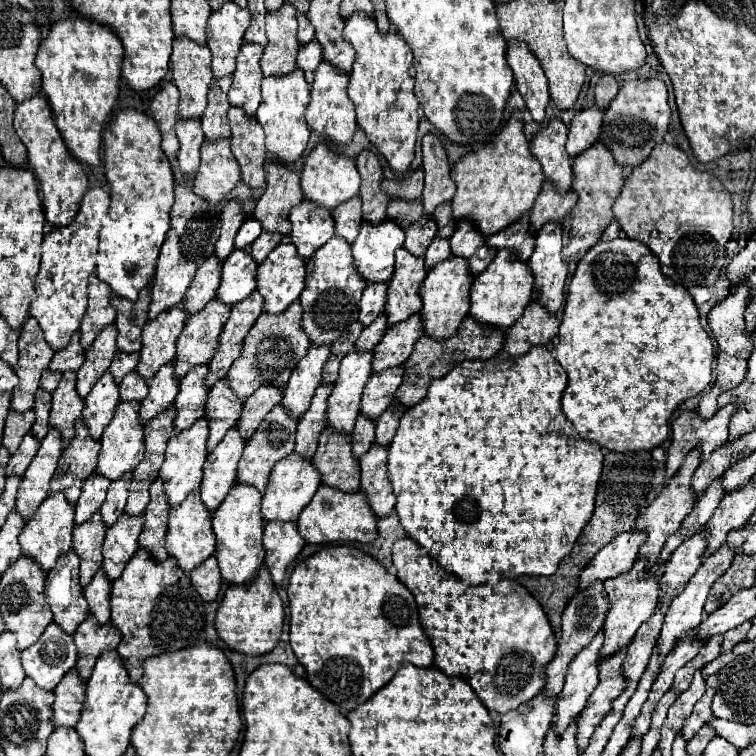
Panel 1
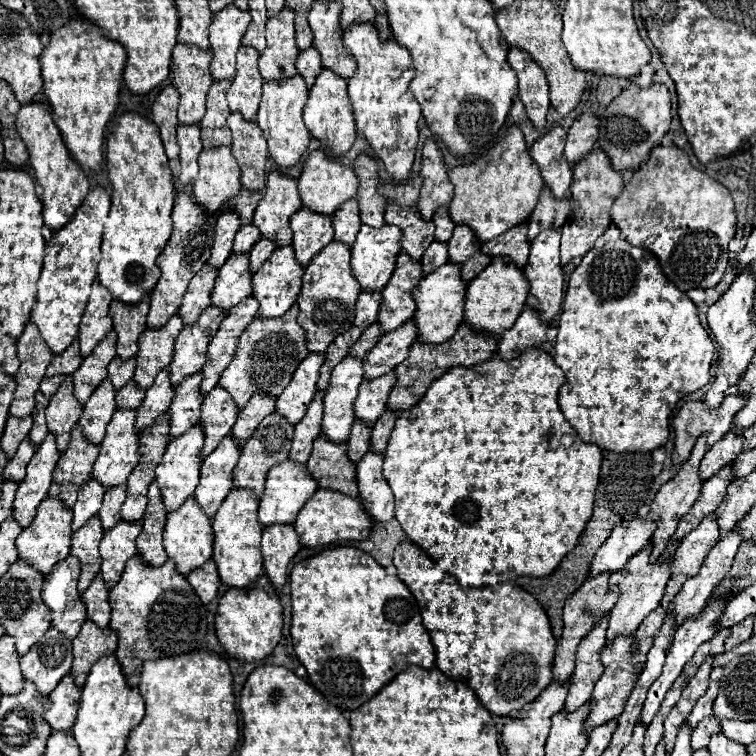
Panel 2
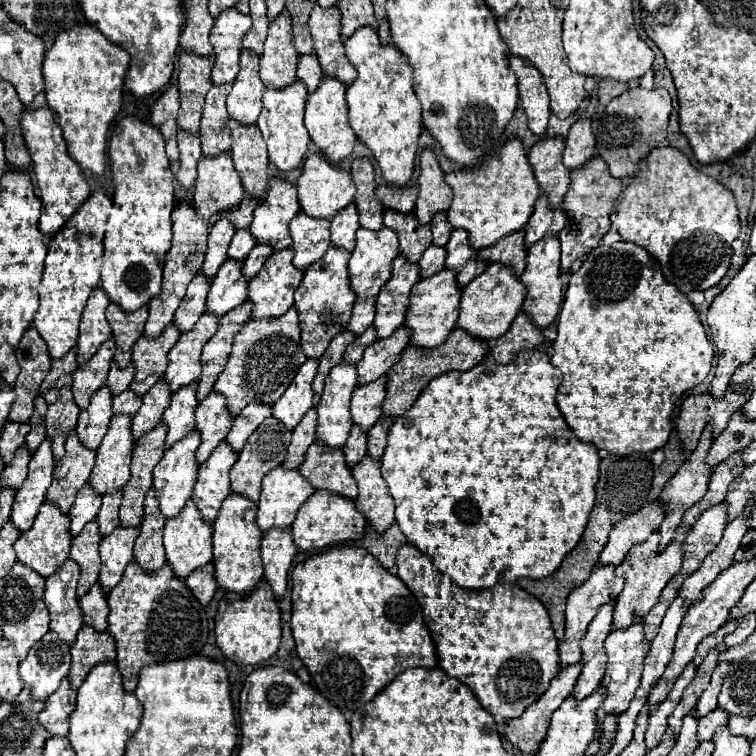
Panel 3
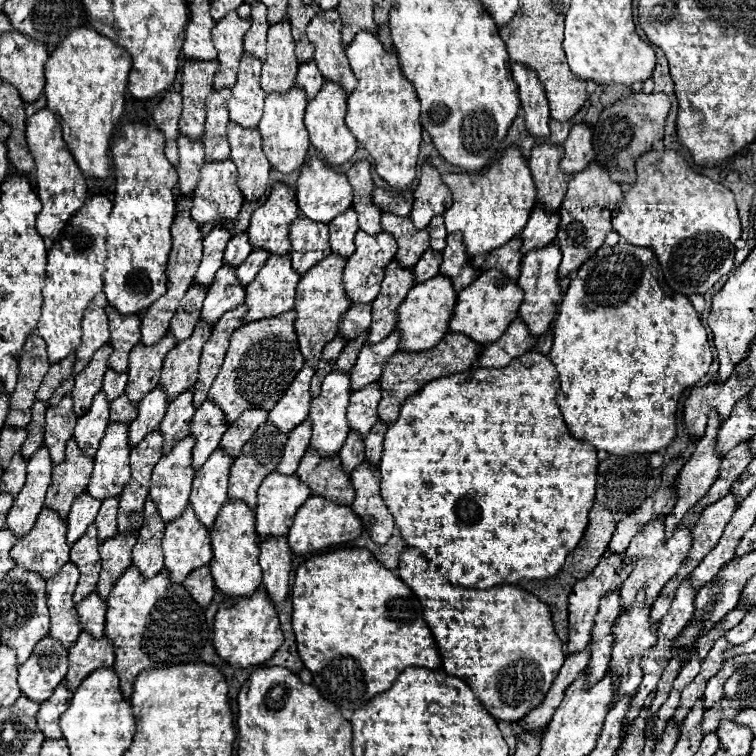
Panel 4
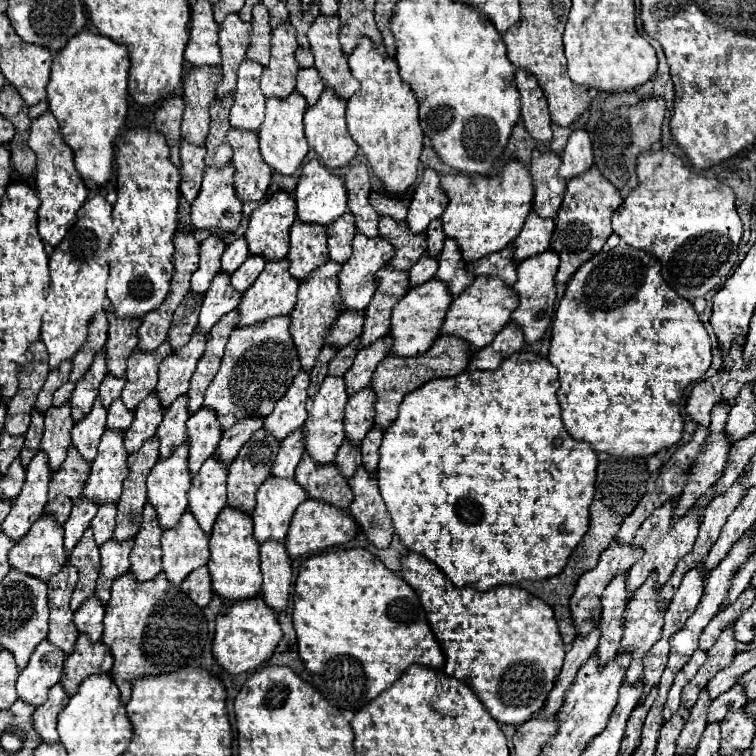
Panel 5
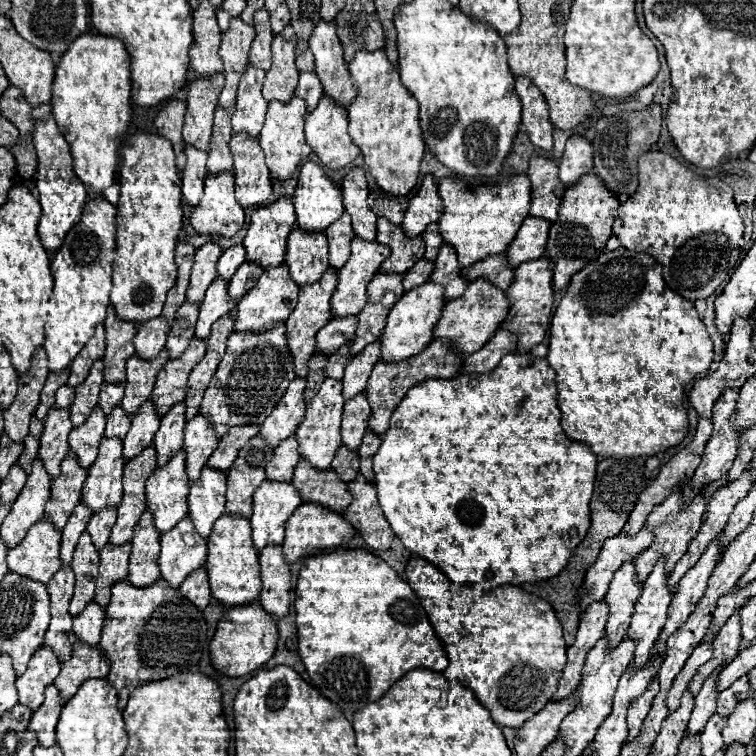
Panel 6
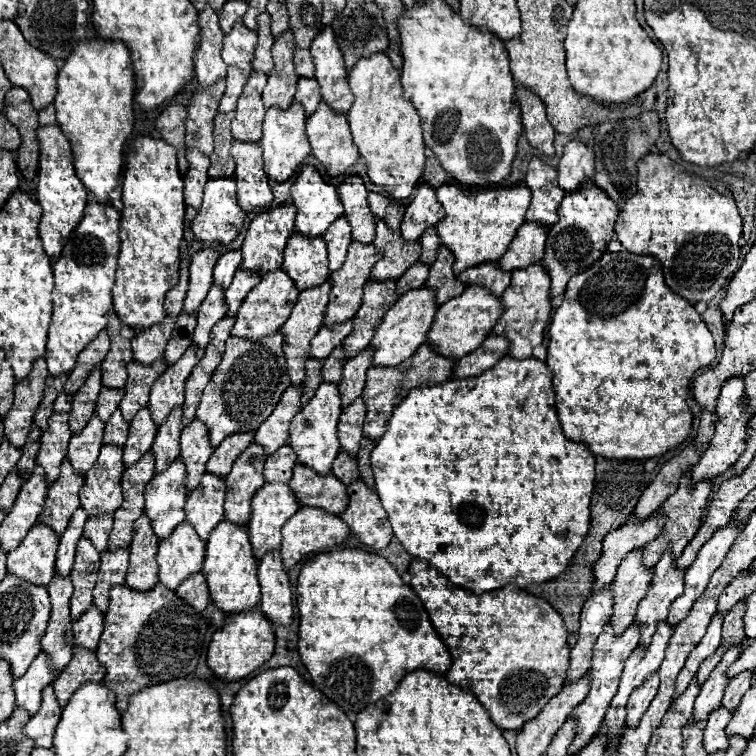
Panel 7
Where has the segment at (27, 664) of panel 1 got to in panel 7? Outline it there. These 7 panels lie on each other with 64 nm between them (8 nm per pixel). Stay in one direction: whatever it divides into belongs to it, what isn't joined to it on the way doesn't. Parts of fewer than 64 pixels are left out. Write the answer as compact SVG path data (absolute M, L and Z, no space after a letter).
M40 652L28 672L24 676L20 676L18 680L14 680L14 690L16 690L16 704L24 710L28 710L30 714L36 714L42 702L42 690L54 680L56 670L52 668L52 664L48 662L48 656L44 652Z

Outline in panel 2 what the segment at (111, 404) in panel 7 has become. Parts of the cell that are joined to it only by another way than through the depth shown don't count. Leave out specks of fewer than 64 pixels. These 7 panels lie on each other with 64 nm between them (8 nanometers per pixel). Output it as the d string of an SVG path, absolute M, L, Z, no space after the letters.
M116 356L116 358L110 362L110 372L108 372L108 376L110 376L110 380L112 380L112 384L114 384L116 390L120 390L120 388L126 384L126 380L130 380L130 378L134 376L134 368L136 368L136 358L120 360L120 358Z

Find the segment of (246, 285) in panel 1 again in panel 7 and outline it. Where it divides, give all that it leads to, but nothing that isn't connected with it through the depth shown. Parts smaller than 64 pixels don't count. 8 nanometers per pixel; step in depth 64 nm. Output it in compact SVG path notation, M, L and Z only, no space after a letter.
M216 284L210 288L206 300L202 302L202 306L196 312L198 324L194 330L194 344L200 348L208 346L208 334L212 330L212 326L222 320L226 316L226 298L224 298L224 290L218 288Z

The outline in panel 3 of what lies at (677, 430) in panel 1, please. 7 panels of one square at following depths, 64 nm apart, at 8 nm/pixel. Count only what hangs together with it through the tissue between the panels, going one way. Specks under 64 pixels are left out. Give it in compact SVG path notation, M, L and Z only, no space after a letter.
M728 390L722 400L712 400L710 394L686 398L680 406L678 416L674 418L682 450L692 452L696 448L706 424L712 424L712 438L718 438L718 432L724 432L726 424L730 422L730 416L738 412L748 398L750 390L744 392Z

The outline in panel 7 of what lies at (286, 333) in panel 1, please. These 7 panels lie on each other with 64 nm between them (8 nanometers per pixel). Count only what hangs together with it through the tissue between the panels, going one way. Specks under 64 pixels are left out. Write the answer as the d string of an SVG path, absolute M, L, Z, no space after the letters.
M280 330L278 334L266 336L258 342L238 336L230 336L226 340L226 352L222 356L222 362L212 374L196 412L196 418L208 426L214 448L226 436L238 430L256 430L276 408L280 396L290 386L282 346L284 340Z

